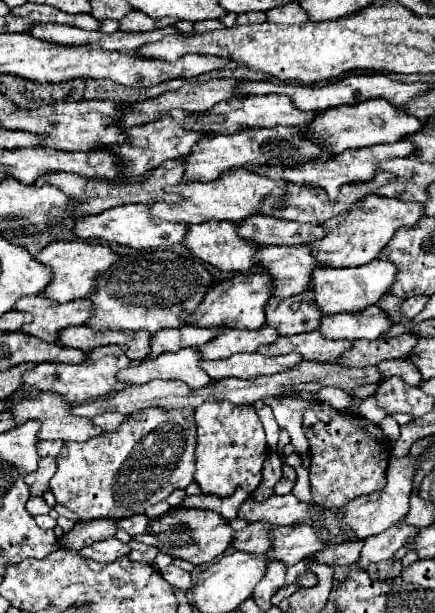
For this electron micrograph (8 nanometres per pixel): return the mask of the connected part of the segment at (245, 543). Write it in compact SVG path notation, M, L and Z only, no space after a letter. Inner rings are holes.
M255 522L247 528L233 534L233 550L249 552L249 554L265 554L269 552L269 534L265 534L267 522Z

